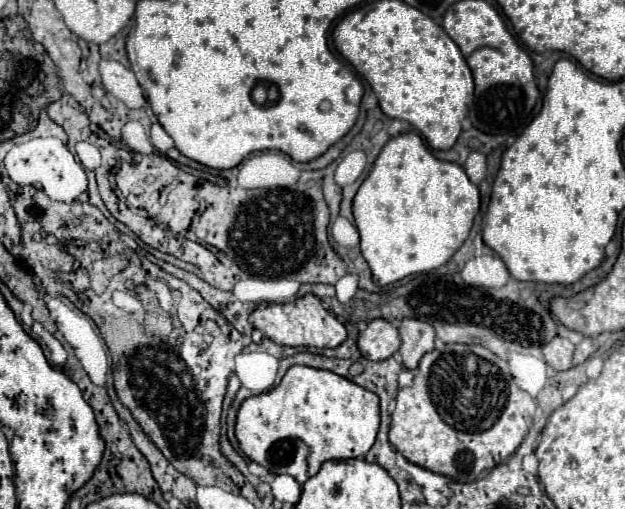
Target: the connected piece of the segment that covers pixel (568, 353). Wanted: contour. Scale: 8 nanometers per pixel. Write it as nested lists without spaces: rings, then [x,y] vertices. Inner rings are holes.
[[[555,337],[543,347],[543,355],[549,367],[557,371],[565,371],[573,365],[573,343],[565,337]]]

